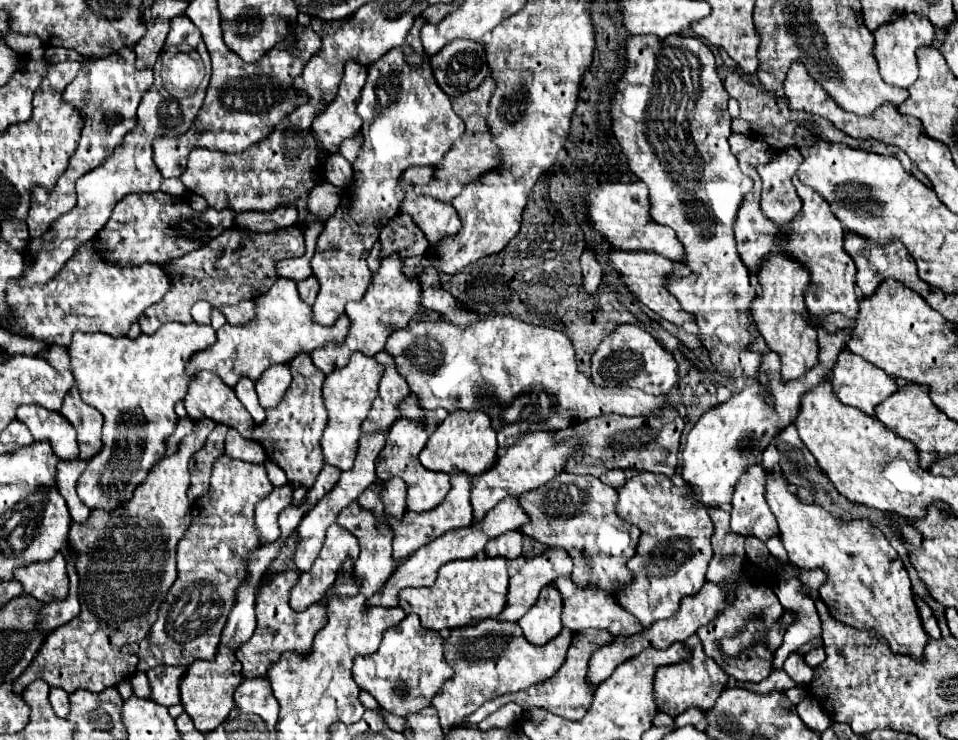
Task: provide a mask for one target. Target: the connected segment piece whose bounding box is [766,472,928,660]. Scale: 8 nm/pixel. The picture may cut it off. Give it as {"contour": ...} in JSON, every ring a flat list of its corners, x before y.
{"contour":[[772,472,766,482,766,500,778,520,790,562,800,570,820,568,826,574,820,598,830,614,846,626,874,630,878,638,888,640,890,650,920,660,928,634,922,628,914,604,908,572,884,534,868,520,842,522,830,516,822,506,802,504,796,494,786,490,786,480]]}

